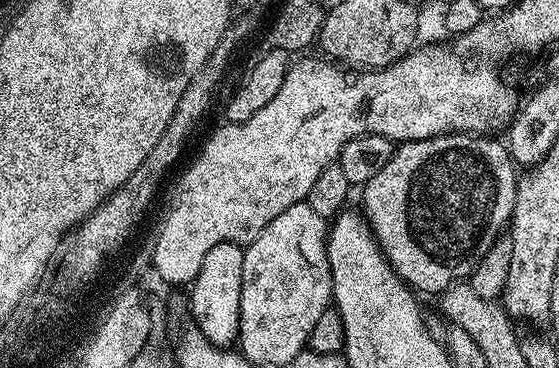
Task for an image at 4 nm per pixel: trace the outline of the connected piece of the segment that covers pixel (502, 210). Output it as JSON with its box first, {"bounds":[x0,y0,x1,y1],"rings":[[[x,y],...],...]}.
{"bounds":[361,133,520,297],"rings":[[[455,133],[453,135],[436,135],[427,139],[411,139],[409,143],[398,143],[388,165],[384,165],[384,169],[380,169],[380,173],[376,173],[376,177],[372,177],[372,181],[361,184],[361,214],[366,216],[366,222],[370,225],[370,232],[374,234],[374,240],[378,243],[378,247],[384,253],[386,260],[392,265],[392,269],[406,282],[407,287],[415,292],[427,291],[428,294],[438,297],[446,292],[452,284],[469,280],[474,271],[474,266],[478,264],[478,259],[484,257],[484,253],[509,228],[520,175],[516,170],[514,158],[510,156],[509,146],[505,142],[497,143],[494,139],[497,138]]]}

